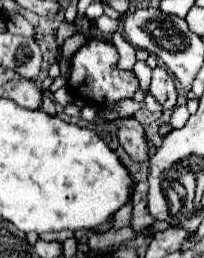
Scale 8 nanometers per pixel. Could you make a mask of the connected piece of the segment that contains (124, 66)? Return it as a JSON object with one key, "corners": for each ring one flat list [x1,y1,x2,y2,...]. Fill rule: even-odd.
{"corners":[[115,32,112,36,112,43,116,47,120,56,117,63,117,68,120,70,133,71,133,66,136,62,136,49,123,36]]}

